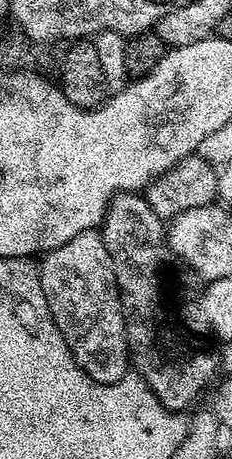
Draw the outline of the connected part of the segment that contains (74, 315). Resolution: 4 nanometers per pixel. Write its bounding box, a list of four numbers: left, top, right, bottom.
[40,231,132,384]

